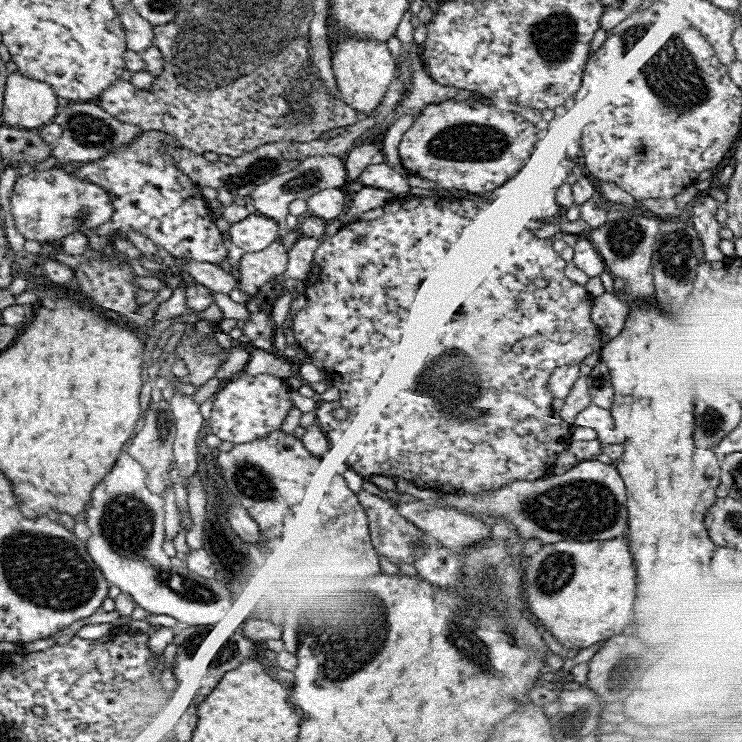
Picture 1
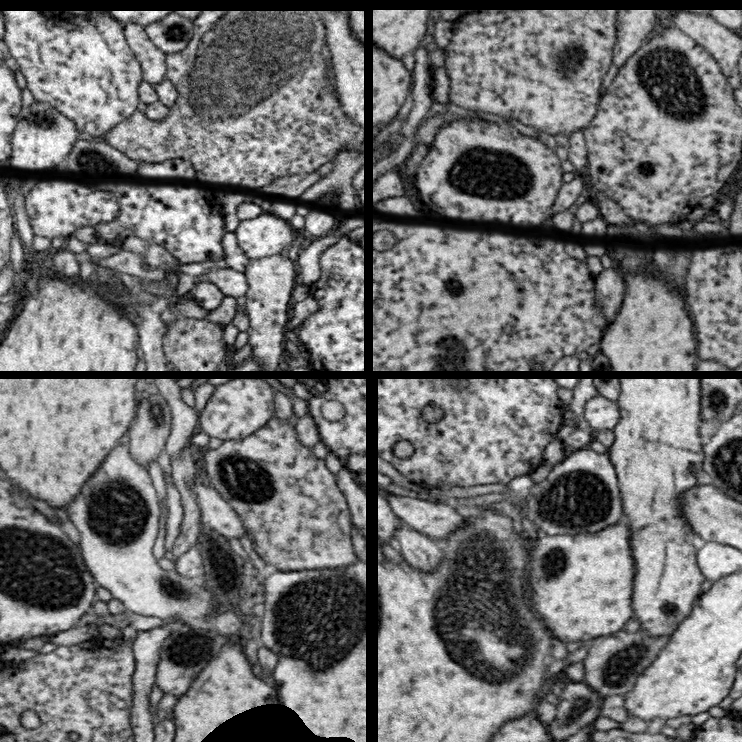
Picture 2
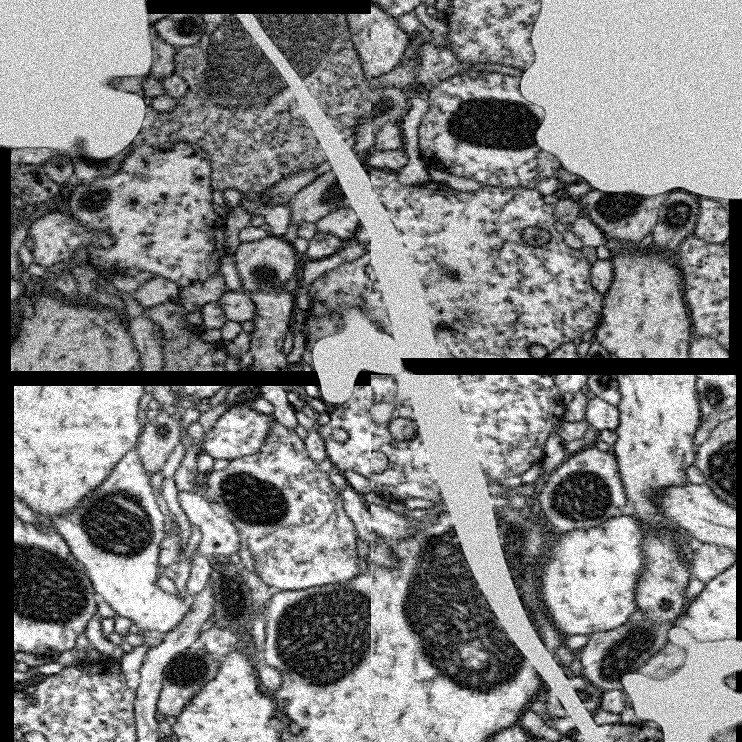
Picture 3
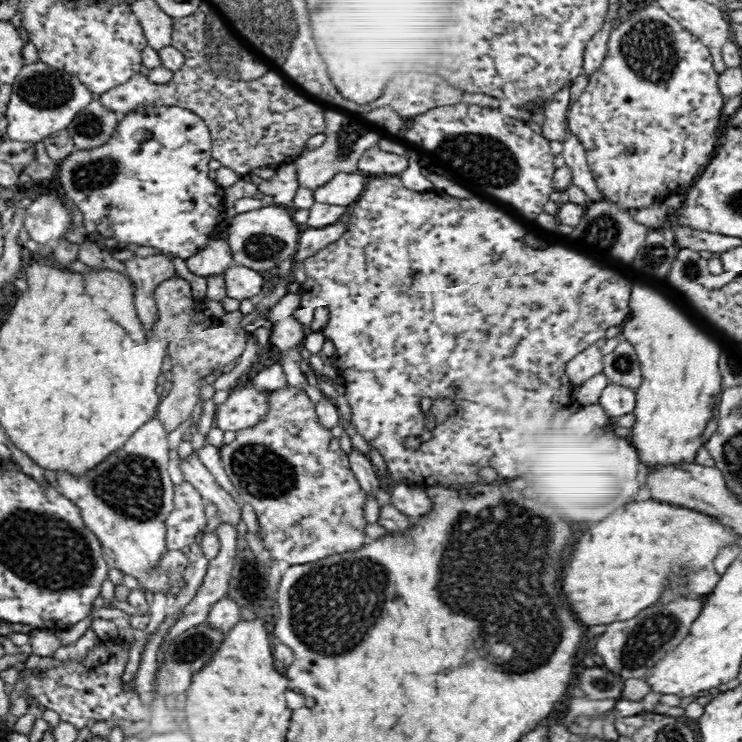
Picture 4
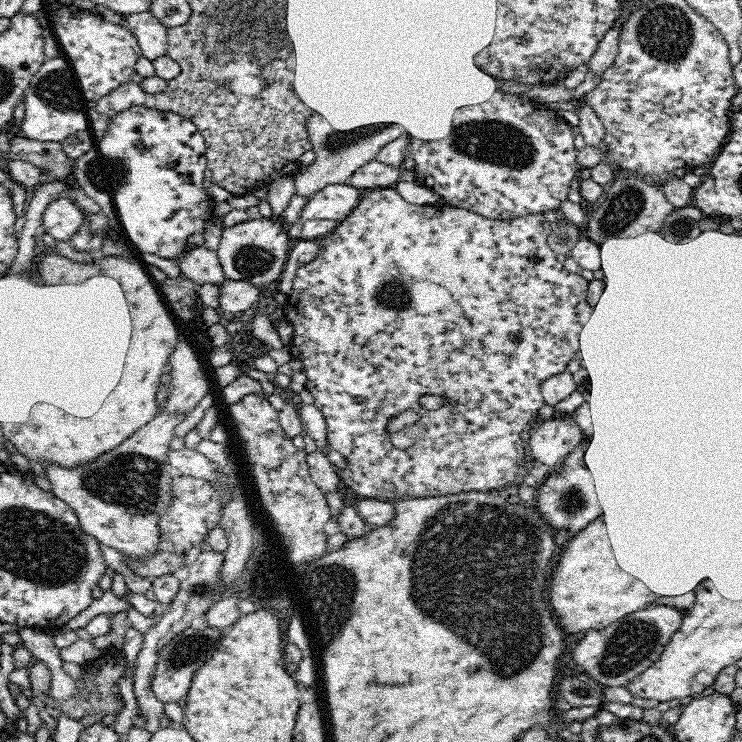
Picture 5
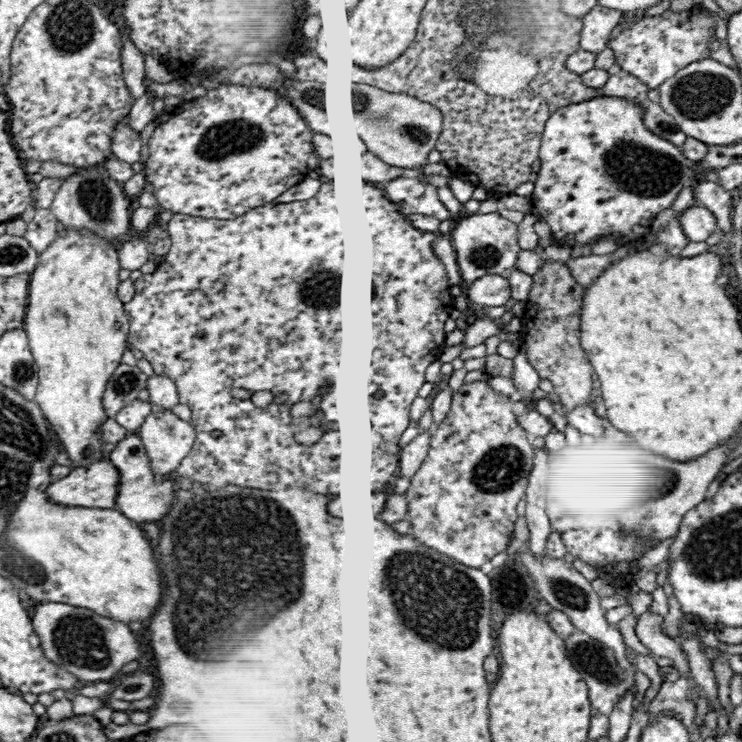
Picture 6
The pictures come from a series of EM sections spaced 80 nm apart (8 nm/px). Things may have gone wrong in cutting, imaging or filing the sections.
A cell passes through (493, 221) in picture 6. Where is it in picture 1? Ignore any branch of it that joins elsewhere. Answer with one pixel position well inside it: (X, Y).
(253, 233)

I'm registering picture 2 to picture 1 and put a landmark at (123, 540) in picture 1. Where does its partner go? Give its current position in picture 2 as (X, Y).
(114, 544)

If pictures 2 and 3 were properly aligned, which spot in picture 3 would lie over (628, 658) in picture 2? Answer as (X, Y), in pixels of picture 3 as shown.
(621, 655)

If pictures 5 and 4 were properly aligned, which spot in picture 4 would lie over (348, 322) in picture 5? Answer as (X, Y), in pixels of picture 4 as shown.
(380, 305)

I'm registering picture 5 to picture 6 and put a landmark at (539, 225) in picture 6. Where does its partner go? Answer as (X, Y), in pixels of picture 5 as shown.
(200, 230)

